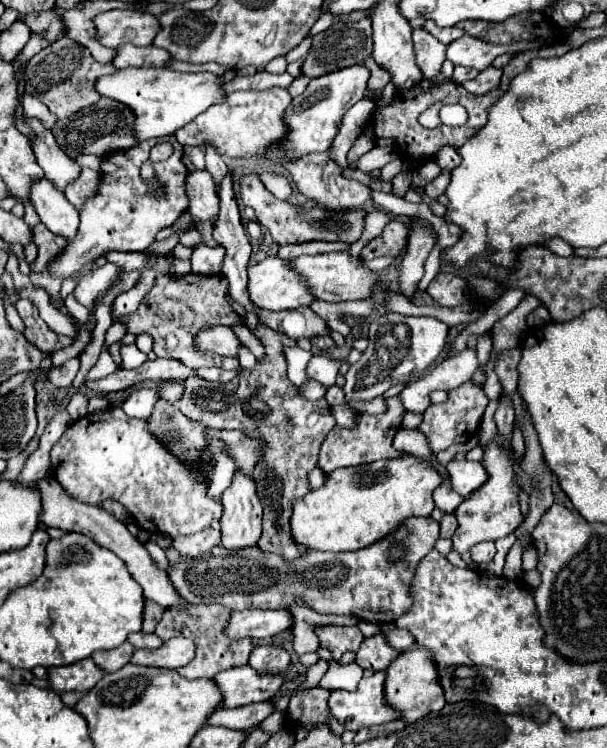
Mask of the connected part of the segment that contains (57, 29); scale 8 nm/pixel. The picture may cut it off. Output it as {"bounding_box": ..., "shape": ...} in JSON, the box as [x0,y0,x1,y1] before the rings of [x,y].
{"bounding_box":[20,10,64,42],"shape":[[[48,10],[48,12],[34,12],[34,14],[26,14],[26,16],[20,16],[22,20],[26,20],[26,24],[32,28],[32,32],[38,32],[42,34],[48,42],[54,42],[58,38],[64,36],[64,30],[62,30],[62,20],[60,16],[56,14],[56,10]]]}

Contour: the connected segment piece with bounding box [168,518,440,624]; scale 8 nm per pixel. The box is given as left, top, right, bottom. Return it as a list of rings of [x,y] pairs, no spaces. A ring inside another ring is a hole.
[[[408,518],[396,534],[360,550],[360,552],[308,552],[306,558],[284,562],[276,554],[264,554],[260,548],[226,550],[212,548],[208,554],[170,564],[168,576],[188,604],[224,604],[230,610],[246,608],[290,608],[294,602],[306,604],[322,614],[356,614],[374,624],[388,624],[402,616],[412,598],[408,588],[418,562],[434,548],[440,526],[432,518]],[[392,544],[402,544],[406,554],[392,562],[388,558]]]

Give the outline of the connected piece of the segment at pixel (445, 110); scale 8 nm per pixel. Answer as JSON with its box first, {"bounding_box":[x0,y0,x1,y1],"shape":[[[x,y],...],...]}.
{"bounding_box":[440,105,468,126],"shape":[[[444,105],[440,109],[442,123],[449,126],[460,126],[466,123],[468,115],[461,105]]]}

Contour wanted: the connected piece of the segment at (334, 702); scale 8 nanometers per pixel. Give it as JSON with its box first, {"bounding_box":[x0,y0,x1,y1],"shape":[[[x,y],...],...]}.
{"bounding_box":[328,672,396,732],"shape":[[[376,672],[370,678],[362,678],[354,692],[332,690],[328,698],[332,716],[352,732],[396,720],[396,712],[384,706],[384,678],[384,672]]]}

